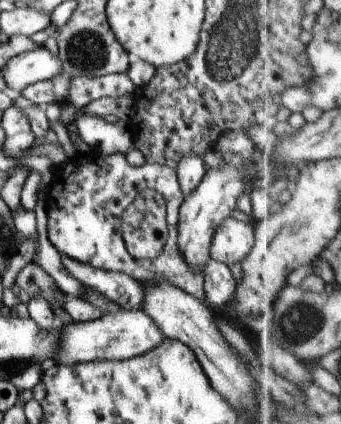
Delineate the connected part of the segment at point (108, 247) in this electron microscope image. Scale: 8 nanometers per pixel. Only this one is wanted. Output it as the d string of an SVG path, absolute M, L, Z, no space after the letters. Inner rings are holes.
M89 150L87 153L75 153L72 157L61 162L61 164L54 165L51 179L49 179L48 185L45 188L46 237L53 245L53 248L57 249L58 253L68 256L71 260L80 262L81 264L88 264L96 269L126 274L129 278L140 283L150 283L151 281L165 279L168 283L174 284L179 289L184 290L188 295L203 301L202 270L189 268L183 262L181 256L178 255L176 224L178 210L185 197L181 194L175 171L172 168L145 162L141 166L133 168L133 166L129 166L125 161L125 155L114 154L101 157ZM151 188L157 189L164 198L167 234L159 256L156 256L154 259L140 261L133 258L125 248L121 236L120 218L122 212L127 208L128 204L131 204L131 201L138 192Z

